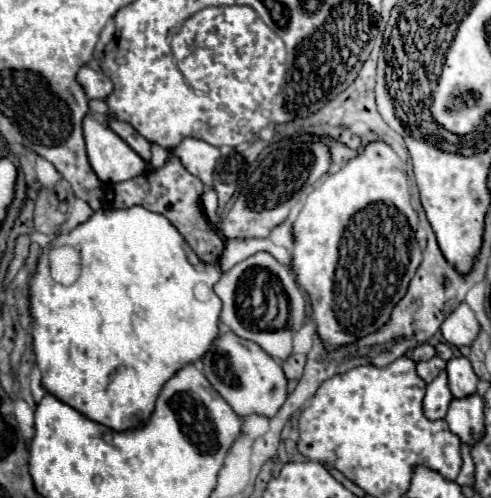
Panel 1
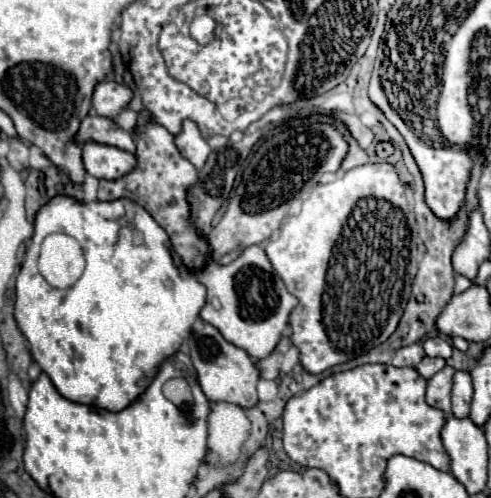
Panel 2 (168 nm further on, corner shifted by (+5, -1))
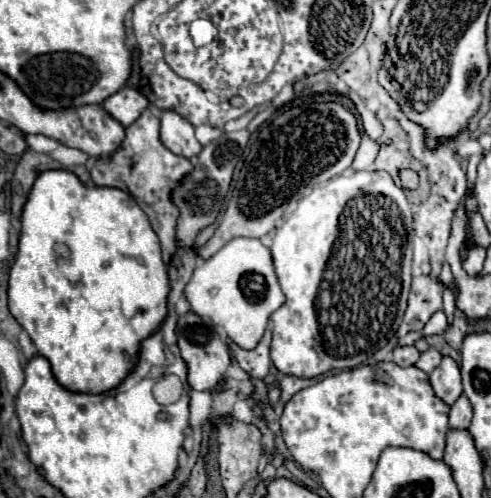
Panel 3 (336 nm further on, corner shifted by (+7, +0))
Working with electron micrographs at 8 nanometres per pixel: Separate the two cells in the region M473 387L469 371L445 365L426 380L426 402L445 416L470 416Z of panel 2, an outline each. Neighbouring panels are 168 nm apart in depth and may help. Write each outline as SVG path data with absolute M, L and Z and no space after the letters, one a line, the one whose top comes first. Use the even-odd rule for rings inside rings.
M445 365L433 377L426 380L426 402L430 407L439 409L445 416L452 414L451 391L454 373L457 368Z
M457 368L453 376L451 391L452 416L470 416L470 406L472 402L473 387L469 371Z

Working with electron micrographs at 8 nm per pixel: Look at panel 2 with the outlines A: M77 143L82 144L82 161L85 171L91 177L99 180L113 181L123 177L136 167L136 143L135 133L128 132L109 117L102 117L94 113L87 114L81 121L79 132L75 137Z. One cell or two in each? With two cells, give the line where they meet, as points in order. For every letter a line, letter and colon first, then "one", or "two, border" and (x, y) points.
A: two, border (82, 144), (87, 140), (95, 140), (123, 148), (133, 154)

